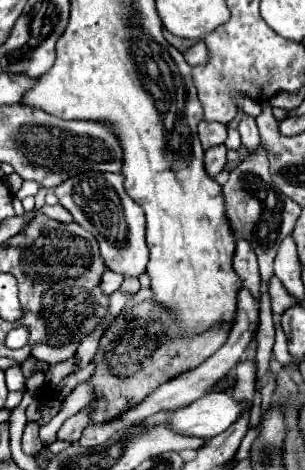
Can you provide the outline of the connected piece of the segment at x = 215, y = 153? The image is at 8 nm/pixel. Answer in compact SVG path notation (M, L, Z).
M216 145L216 147L206 151L204 167L206 167L208 177L216 177L222 171L224 163L226 163L226 147L224 145Z

